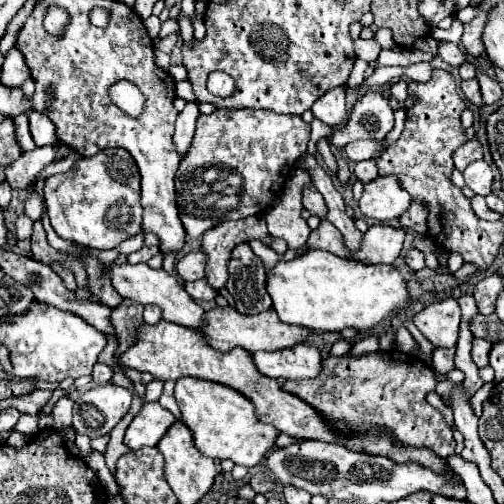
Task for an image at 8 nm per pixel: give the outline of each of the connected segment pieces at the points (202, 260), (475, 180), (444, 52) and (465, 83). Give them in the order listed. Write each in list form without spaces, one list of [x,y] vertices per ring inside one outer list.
[[[194,250],[190,254],[186,254],[184,258],[178,260],[178,274],[182,276],[184,282],[194,282],[204,278],[204,268],[206,268],[206,256],[202,254],[202,250]]]
[[[484,160],[472,162],[464,170],[464,182],[466,182],[468,188],[474,190],[474,194],[488,196],[492,192],[492,180],[494,180],[492,168]]]
[[[441,42],[438,48],[438,55],[453,67],[459,67],[466,61],[457,44],[452,42]]]
[[[472,78],[472,80],[462,80],[462,82],[460,82],[460,88],[462,88],[464,96],[466,96],[472,104],[476,104],[476,106],[482,106],[482,104],[484,104],[484,102],[482,102],[482,96],[480,96],[480,88],[478,88],[478,80],[476,80],[476,78]]]

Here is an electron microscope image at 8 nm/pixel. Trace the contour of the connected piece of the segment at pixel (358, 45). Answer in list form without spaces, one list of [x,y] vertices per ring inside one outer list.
[[[362,38],[354,40],[354,48],[356,48],[356,56],[366,62],[374,62],[382,50],[376,40],[362,40]]]

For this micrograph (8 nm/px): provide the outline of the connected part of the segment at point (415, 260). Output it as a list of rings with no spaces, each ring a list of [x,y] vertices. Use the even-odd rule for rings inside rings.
[[[412,248],[412,250],[406,254],[406,264],[408,264],[412,270],[422,270],[422,268],[426,268],[426,264],[424,264],[424,254],[422,254],[418,248]]]

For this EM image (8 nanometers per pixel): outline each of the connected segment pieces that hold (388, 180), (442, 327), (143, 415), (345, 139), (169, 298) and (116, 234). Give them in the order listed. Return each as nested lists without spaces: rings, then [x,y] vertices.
[[[378,176],[372,182],[364,186],[362,198],[360,198],[360,210],[362,216],[386,222],[392,218],[398,218],[402,212],[410,206],[410,194],[402,190],[402,184],[394,176]]]
[[[454,298],[434,302],[422,308],[414,318],[416,328],[438,348],[452,348],[458,340],[460,328],[460,306]]]
[[[146,402],[140,414],[128,426],[124,444],[130,450],[138,450],[144,446],[156,446],[174,422],[176,418],[172,416],[172,412],[162,408],[158,402]]]
[[[368,90],[360,96],[352,108],[346,126],[332,136],[336,146],[346,146],[352,140],[384,140],[384,136],[394,126],[394,112],[388,100],[376,92]]]
[[[112,262],[112,264],[108,264],[108,270],[110,270],[112,286],[122,298],[128,298],[134,304],[142,304],[142,306],[156,304],[162,308],[162,316],[168,322],[174,322],[180,326],[198,328],[202,324],[204,310],[186,294],[186,290],[178,284],[178,280],[174,276],[170,276],[168,272],[164,272],[162,268],[154,270],[148,264],[130,264],[130,262],[116,264],[116,262]]]
[[[124,148],[100,150],[90,158],[80,158],[68,172],[46,178],[44,198],[56,234],[88,248],[110,250],[142,230],[140,174]]]

